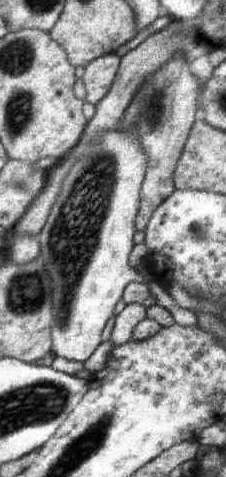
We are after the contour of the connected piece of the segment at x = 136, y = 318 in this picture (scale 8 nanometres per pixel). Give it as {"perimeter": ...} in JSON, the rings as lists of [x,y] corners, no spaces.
{"perimeter":[[[127,304],[117,313],[110,327],[112,350],[116,346],[122,346],[124,342],[130,342],[134,337],[135,329],[146,318],[147,307],[142,304]]]}

